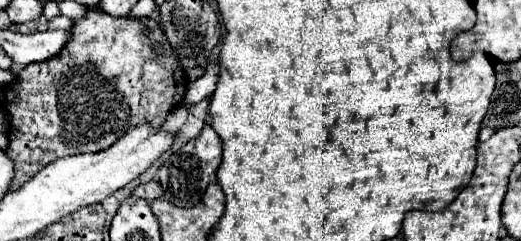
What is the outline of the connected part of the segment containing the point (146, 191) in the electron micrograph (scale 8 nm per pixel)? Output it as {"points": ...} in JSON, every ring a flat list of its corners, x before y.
{"points":[[153,180,153,182,147,182,147,184,141,184,141,186,137,186,135,190,133,190,133,194,135,196,139,196,139,198,145,198,145,200,155,200,155,198,159,198,161,194,163,194,163,190,161,190,161,184,157,182,157,180]]}

